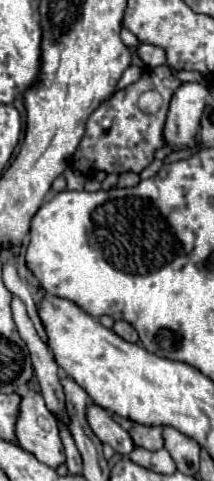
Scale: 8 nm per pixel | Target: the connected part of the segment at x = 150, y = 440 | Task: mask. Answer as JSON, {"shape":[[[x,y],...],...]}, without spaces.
{"shape":[[[112,415],[112,419],[116,423],[122,425],[122,429],[126,429],[130,433],[130,437],[136,441],[138,447],[144,447],[148,451],[156,451],[156,449],[162,449],[164,447],[164,439],[162,439],[162,427],[156,427],[156,425],[140,425],[140,423],[134,423],[130,419],[122,419],[118,415]]]}

